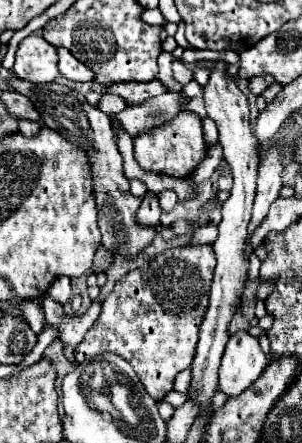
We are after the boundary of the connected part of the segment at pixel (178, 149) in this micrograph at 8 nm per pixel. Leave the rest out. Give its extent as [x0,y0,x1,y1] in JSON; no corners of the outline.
[134,110,206,177]

